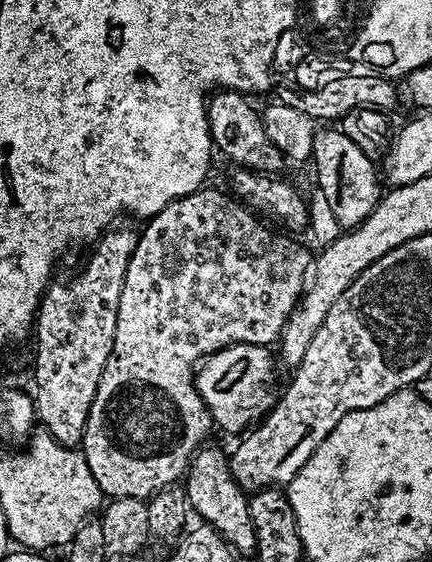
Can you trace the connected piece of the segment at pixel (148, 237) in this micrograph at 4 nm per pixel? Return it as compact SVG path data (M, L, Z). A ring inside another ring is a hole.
M203 188L201 190L197 190L196 192L192 192L188 196L184 196L183 198L175 198L172 204L168 204L162 209L159 214L154 215L153 218L149 219L145 223L146 227L141 227L140 235L138 238L138 244L134 249L132 254L132 260L128 262L128 272L124 276L124 292L120 294L120 308L117 312L117 320L116 320L116 340L112 344L112 352L108 356L108 364L104 364L104 372L100 376L100 384L96 388L96 396L92 400L92 408L90 409L90 415L88 416L88 420L86 421L86 435L82 437L82 444L80 447L81 453L86 456L86 463L88 464L88 468L92 472L92 476L96 480L96 484L98 487L102 489L103 495L107 499L113 500L115 498L141 498L143 500L149 500L154 497L155 494L160 490L166 489L167 486L173 486L175 483L179 481L185 475L186 471L190 469L190 459L194 457L195 454L198 453L200 447L207 441L206 438L210 434L210 426L212 430L212 419L210 417L210 410L204 404L204 400L200 396L200 392L198 391L198 383L196 381L196 367L203 360L210 357L215 351L218 350L226 350L230 346L235 346L236 344L240 344L243 342L244 344L252 344L253 346L265 346L269 347L271 345L270 342L277 343L279 339L281 339L282 331L286 329L286 323L290 321L304 291L308 286L308 275L312 270L312 254L310 258L310 254L305 250L304 247L301 246L298 242L293 242L290 237L285 233L277 234L274 230L269 230L268 227L265 226L267 223L263 221L261 217L255 211L247 208L241 201L235 200L229 193L221 194L218 190L209 190L209 188Z

